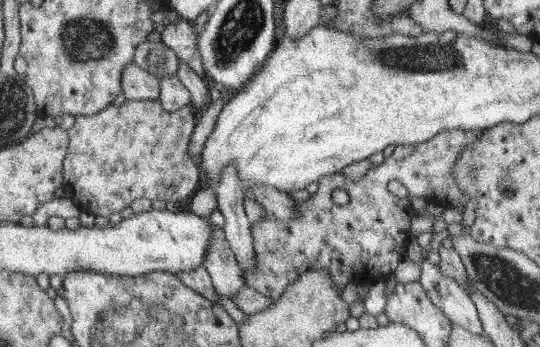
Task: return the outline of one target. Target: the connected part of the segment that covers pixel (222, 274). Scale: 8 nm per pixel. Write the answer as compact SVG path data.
M212 224L212 229L212 244L203 266L210 274L216 292L231 299L244 287L243 270L230 249L223 228Z

